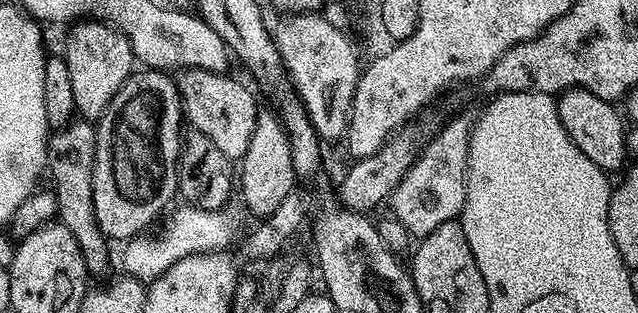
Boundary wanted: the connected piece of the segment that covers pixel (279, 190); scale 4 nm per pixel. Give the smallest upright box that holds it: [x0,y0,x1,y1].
[239,110,297,217]

